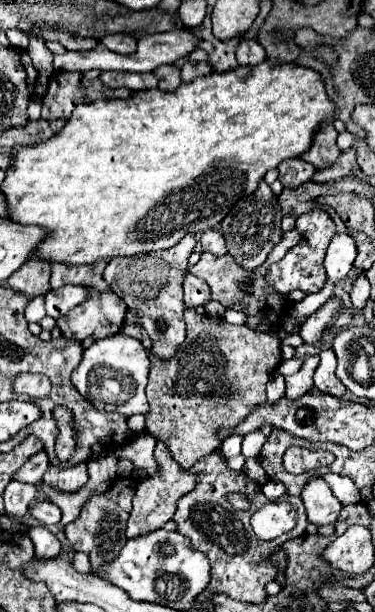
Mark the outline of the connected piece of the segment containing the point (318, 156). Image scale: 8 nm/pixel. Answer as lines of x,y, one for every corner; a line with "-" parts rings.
321,123
315,137
313,137
313,143
309,147
309,151
305,151
301,155
303,161
309,161
315,169
325,169
329,165
333,165
337,161
337,157
341,155
335,139
337,139
337,131
331,123

